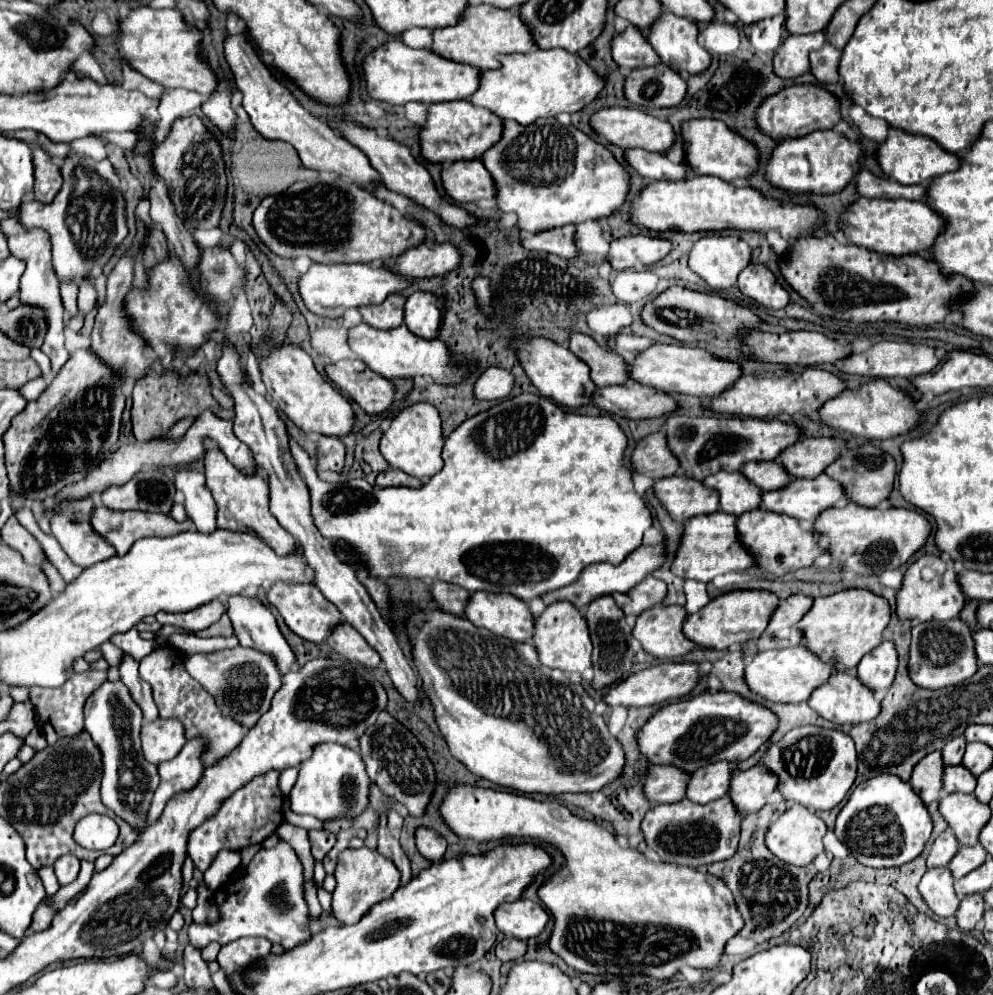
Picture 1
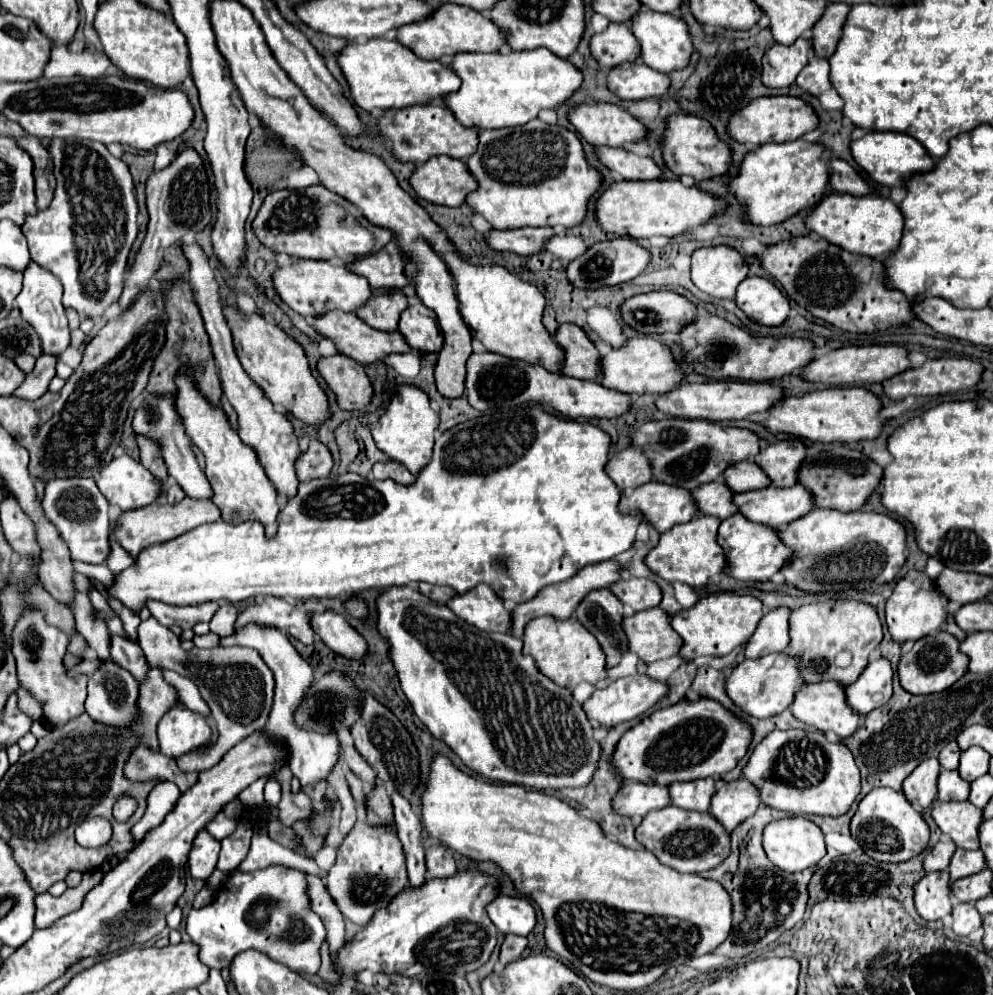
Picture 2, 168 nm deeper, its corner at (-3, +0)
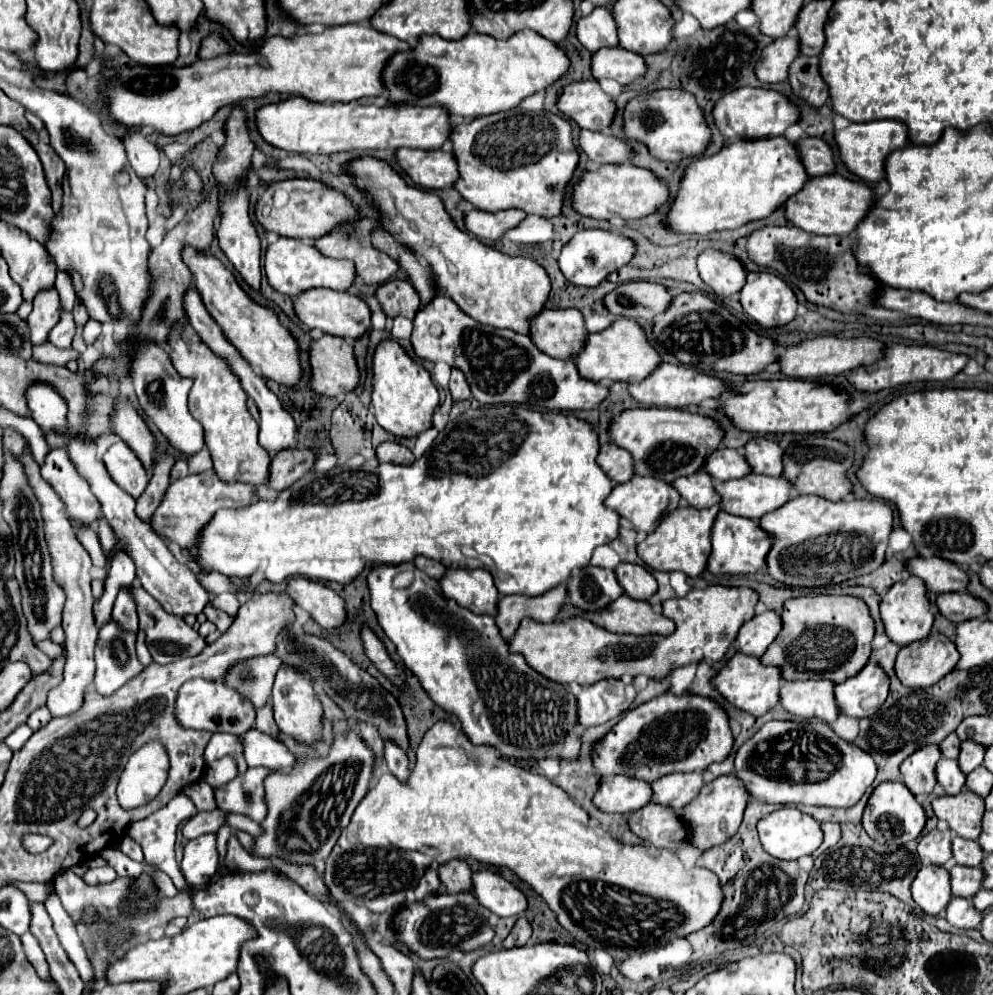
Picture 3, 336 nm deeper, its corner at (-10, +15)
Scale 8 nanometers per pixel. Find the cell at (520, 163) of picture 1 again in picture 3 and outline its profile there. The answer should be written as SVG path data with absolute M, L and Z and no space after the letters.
M514 109L506 113L476 117L468 125L454 127L450 143L458 159L458 171L460 171L456 189L476 209L494 213L514 207L542 217L556 217L558 213L562 213L566 189L572 183L576 165L580 161L580 153L572 139L572 125L562 115L554 115L548 111L524 113L522 109Z

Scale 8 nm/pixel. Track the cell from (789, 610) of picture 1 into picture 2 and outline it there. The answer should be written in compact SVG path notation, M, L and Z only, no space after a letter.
M789 608L767 612L751 640L745 644L745 658L759 658L771 652L783 652L789 646Z

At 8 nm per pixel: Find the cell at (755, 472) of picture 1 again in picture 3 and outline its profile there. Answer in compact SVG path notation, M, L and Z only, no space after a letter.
M720 447L718 451L714 451L704 465L704 471L714 475L716 481L746 477L752 473L750 469L752 467L746 461L746 457L738 449L728 449L728 447Z

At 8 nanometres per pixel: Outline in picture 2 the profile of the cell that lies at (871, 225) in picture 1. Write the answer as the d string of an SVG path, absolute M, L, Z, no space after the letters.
M829 194L823 198L805 218L805 226L809 232L817 234L819 238L835 244L853 254L865 254L871 258L883 260L889 252L899 246L899 236L903 230L903 214L899 206L881 196L851 196L851 194Z

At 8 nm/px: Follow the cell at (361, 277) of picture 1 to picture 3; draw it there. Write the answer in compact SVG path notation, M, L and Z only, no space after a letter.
M280 237L276 243L268 245L264 269L266 269L268 283L278 293L290 295L292 299L300 297L300 293L304 293L306 289L316 289L316 287L326 287L326 289L334 289L334 291L348 291L356 279L354 263L346 261L346 259L338 259L336 264L328 264L328 259L332 259L332 257L322 255L314 245L310 245L302 239Z

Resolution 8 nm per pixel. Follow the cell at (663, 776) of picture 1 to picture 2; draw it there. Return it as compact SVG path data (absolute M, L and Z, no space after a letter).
M623 780L621 790L613 798L613 810L619 816L643 818L651 810L659 810L669 804L669 792L665 786L649 786L635 780Z

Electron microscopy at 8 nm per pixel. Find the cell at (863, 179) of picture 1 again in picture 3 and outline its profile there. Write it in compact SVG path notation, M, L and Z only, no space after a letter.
M818 137L800 139L796 145L802 153L802 161L806 161L806 171L810 173L810 177L836 173L836 161L834 161L832 147L824 139L818 139Z

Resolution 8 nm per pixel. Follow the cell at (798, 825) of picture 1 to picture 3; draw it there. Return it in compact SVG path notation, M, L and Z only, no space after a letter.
M780 807L770 815L766 815L758 823L758 835L760 835L762 847L778 859L800 859L804 855L812 855L824 841L820 823L796 807Z

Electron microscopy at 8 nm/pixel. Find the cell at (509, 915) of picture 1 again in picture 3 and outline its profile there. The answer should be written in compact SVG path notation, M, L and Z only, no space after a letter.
M478 871L474 873L472 883L478 901L492 909L492 913L498 917L522 917L526 913L526 895L502 875L492 871Z

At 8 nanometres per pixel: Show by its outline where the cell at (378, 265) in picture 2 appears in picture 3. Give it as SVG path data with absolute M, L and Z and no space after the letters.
M362 217L356 225L342 225L338 227L334 233L328 233L326 237L314 241L314 245L328 257L334 257L334 259L350 259L354 265L356 265L356 273L358 277L364 279L366 285L382 285L384 281L392 279L396 269L398 269L398 261L392 259L388 253L376 249L372 245L372 233L378 229L380 225L372 219L372 217Z

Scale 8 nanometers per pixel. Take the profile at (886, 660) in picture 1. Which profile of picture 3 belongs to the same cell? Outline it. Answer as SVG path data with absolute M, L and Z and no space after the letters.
M870 661L870 663L864 665L864 669L858 675L850 677L844 683L838 683L836 689L834 689L834 693L836 693L838 705L842 705L842 715L850 715L850 717L862 719L862 717L874 715L880 709L880 705L888 697L888 689L890 689L890 677L886 675L886 671L878 663Z

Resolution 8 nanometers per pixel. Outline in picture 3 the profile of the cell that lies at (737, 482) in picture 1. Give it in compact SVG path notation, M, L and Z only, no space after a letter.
M700 469L698 473L692 473L690 477L680 477L672 485L678 489L682 499L692 507L704 509L704 507L722 503L722 497L714 487L714 479L708 473L704 473L704 469Z

